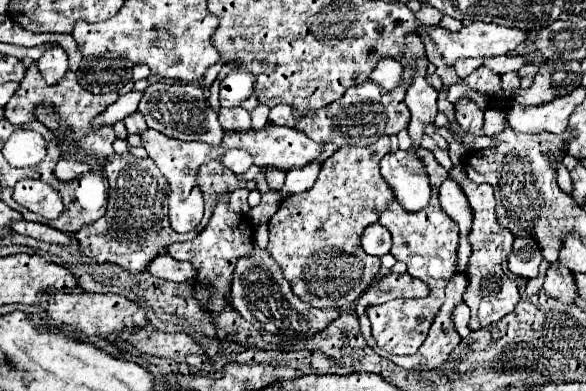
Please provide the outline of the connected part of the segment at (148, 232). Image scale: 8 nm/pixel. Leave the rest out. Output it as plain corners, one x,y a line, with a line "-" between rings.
116,154
116,158
112,158
112,162
108,162
108,166
104,168
104,174
110,182
106,214
72,234
86,258
96,260
98,264
116,264
130,274
138,274
158,256
160,250
168,248
174,242
194,238
194,232
178,234
172,228
160,228
160,222
166,220
168,214
168,184
150,158

